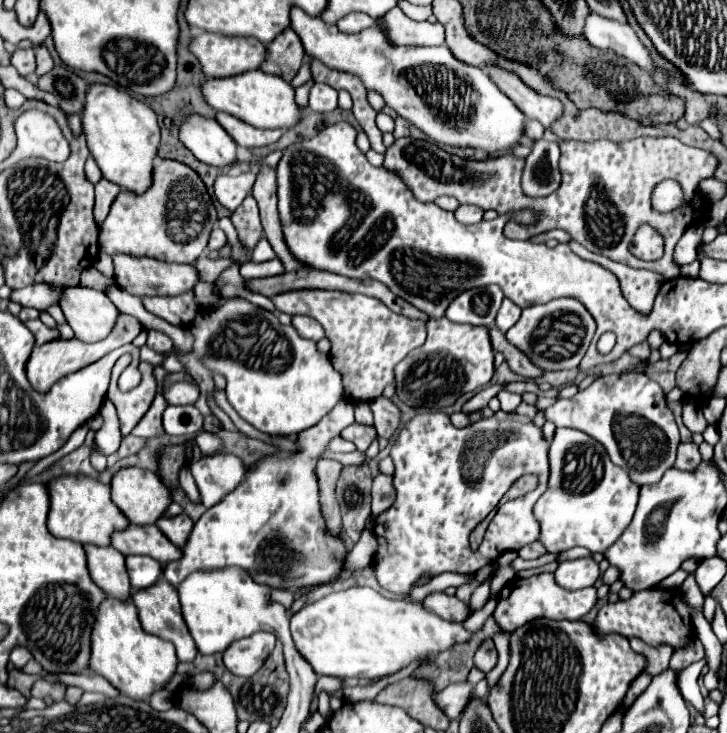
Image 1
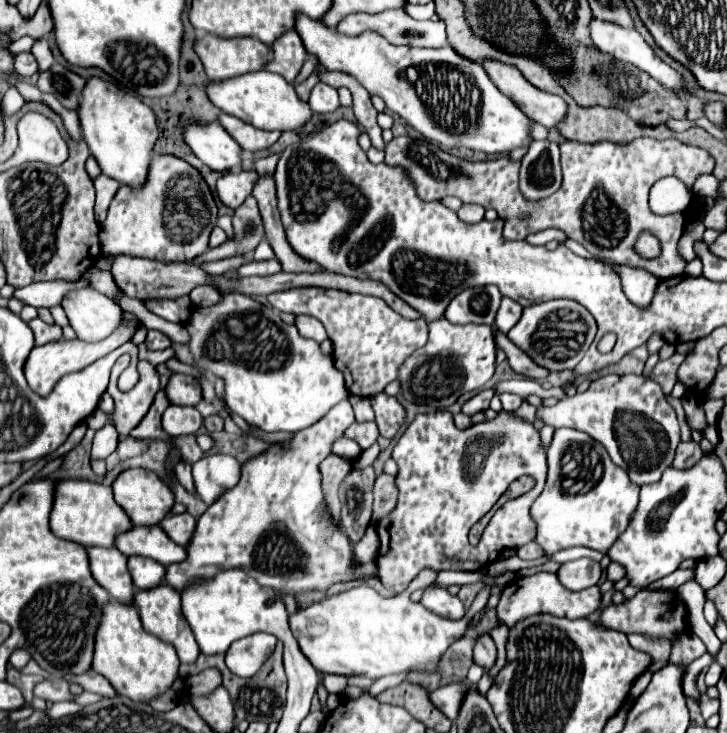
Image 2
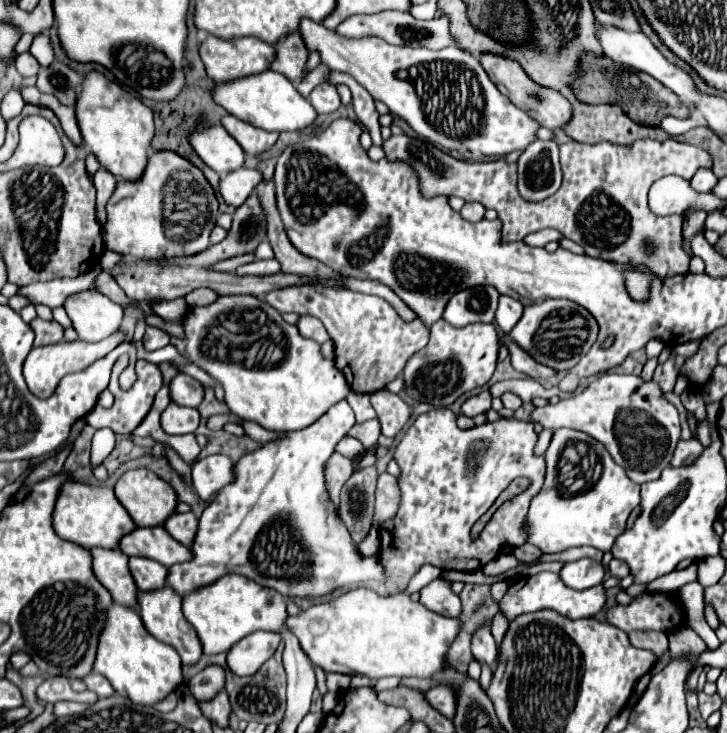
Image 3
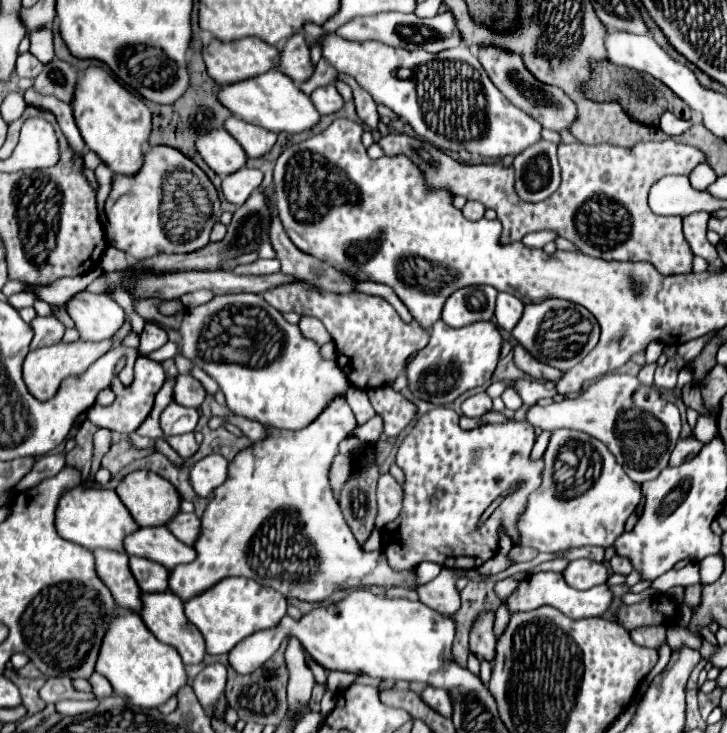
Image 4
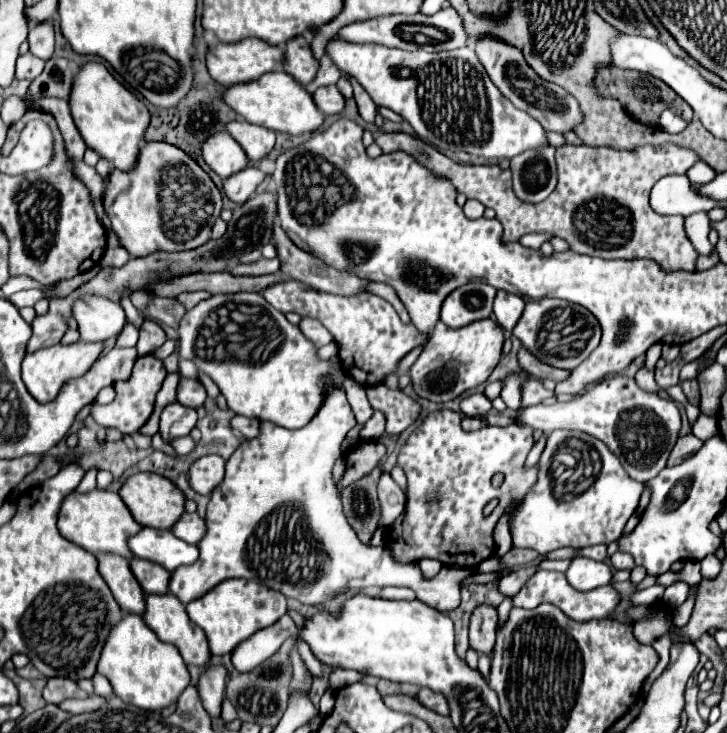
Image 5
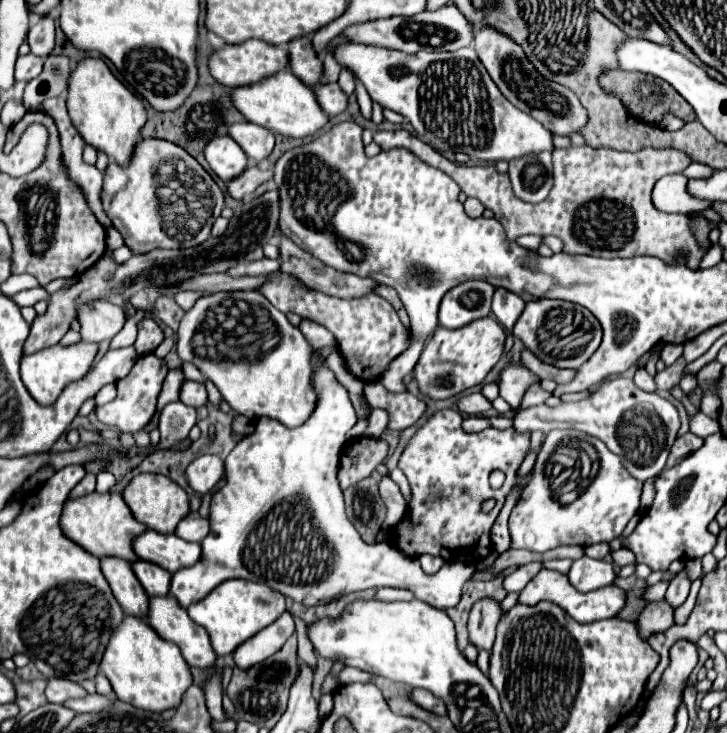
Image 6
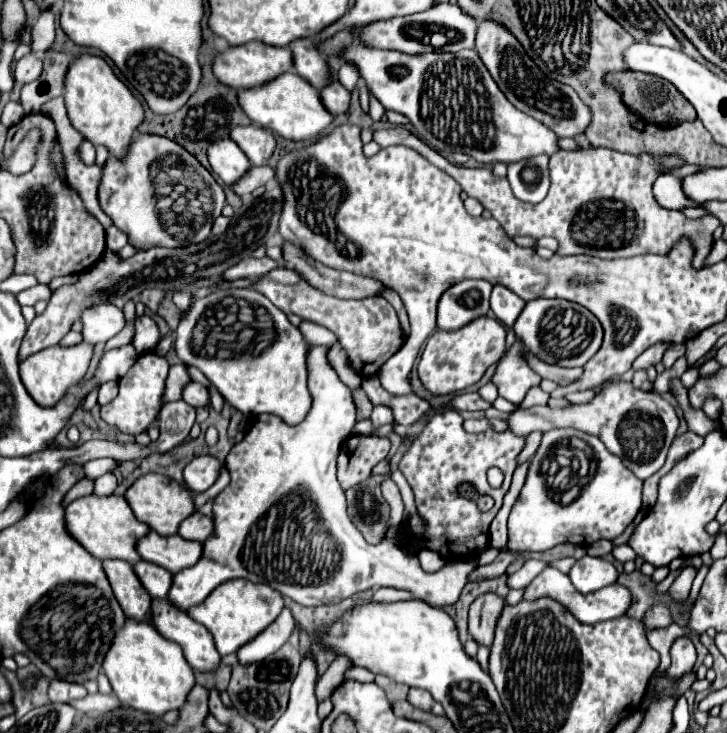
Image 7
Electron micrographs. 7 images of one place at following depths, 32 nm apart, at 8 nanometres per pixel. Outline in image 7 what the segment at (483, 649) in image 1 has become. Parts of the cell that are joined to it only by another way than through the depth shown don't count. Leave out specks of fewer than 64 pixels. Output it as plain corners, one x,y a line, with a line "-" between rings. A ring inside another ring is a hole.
484,594
472,602
470,618
468,618
468,632
472,640
476,640
486,648
492,646
494,628
502,614
502,608
504,608
504,600
496,594

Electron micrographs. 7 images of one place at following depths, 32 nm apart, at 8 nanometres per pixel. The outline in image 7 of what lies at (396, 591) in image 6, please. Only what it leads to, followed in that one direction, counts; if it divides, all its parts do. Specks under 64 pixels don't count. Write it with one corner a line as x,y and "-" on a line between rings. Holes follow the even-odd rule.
382,587
374,592
371,599
377,599
377,602
380,603
390,603
402,600
410,600
411,598
411,594
406,590

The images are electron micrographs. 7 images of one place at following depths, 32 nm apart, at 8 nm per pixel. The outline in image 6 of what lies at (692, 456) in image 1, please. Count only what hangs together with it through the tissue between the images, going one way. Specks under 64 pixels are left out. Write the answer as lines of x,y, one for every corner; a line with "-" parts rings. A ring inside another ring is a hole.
691,432
684,434
684,436
678,436
676,444
672,446
672,452
668,456
668,464
666,466
672,468
674,464
678,464
680,460
684,460
690,453
699,449
703,443
703,439
694,436

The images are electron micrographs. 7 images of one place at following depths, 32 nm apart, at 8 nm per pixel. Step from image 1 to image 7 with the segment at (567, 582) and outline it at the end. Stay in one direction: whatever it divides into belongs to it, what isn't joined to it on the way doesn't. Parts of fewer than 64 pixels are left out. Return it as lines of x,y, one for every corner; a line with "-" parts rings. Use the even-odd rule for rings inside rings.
584,556
584,558
576,560
576,564
572,566
568,576
570,576
572,584
576,586
576,590
584,592
584,594
600,590
618,580
618,572
612,562
608,562
604,558
592,558
592,556

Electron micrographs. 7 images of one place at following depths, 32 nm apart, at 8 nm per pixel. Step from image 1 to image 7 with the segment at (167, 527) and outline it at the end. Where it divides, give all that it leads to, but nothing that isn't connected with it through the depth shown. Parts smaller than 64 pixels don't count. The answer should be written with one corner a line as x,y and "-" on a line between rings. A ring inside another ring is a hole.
200,512
190,514
184,520
184,524
180,524
180,528
178,528
178,534
184,540
196,540
196,542
206,540
206,536
210,536
210,532
212,532
212,518
202,516

